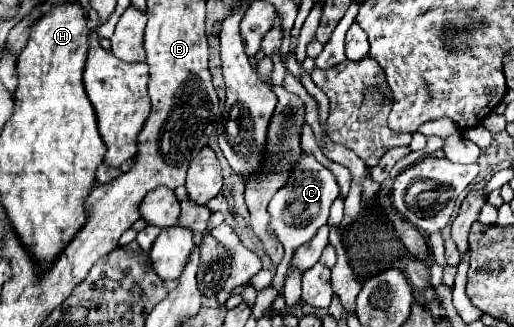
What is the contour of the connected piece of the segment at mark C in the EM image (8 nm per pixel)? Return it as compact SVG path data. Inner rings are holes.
M302 152L298 162L292 166L288 182L274 194L274 198L268 204L268 214L270 214L270 224L268 232L276 236L276 240L284 246L284 260L278 265L277 272L272 280L272 286L284 293L284 274L287 271L290 258L294 256L296 248L306 244L328 220L328 210L332 202L338 198L340 188L336 184L334 174L320 164L312 154Z

